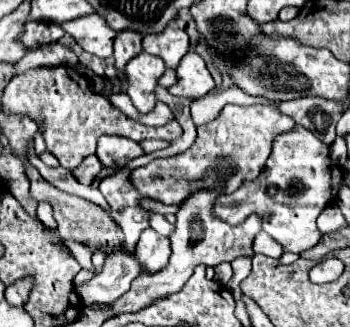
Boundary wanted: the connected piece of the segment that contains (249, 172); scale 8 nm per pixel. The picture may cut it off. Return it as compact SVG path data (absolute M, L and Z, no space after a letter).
M226 105L216 119L212 119L210 123L198 125L198 137L188 151L172 159L154 159L146 167L134 169L132 179L148 181L148 191L186 191L186 197L188 197L190 191L194 191L196 187L202 187L200 179L216 175L212 173L212 169L216 169L214 167L216 157L230 157L236 165L236 173L230 175L226 183L226 193L234 193L248 181L254 181L258 173L262 173L262 165L272 153L274 137L278 137L278 133L290 131L294 125L296 123L290 117L278 113L270 105L252 105L252 107Z

